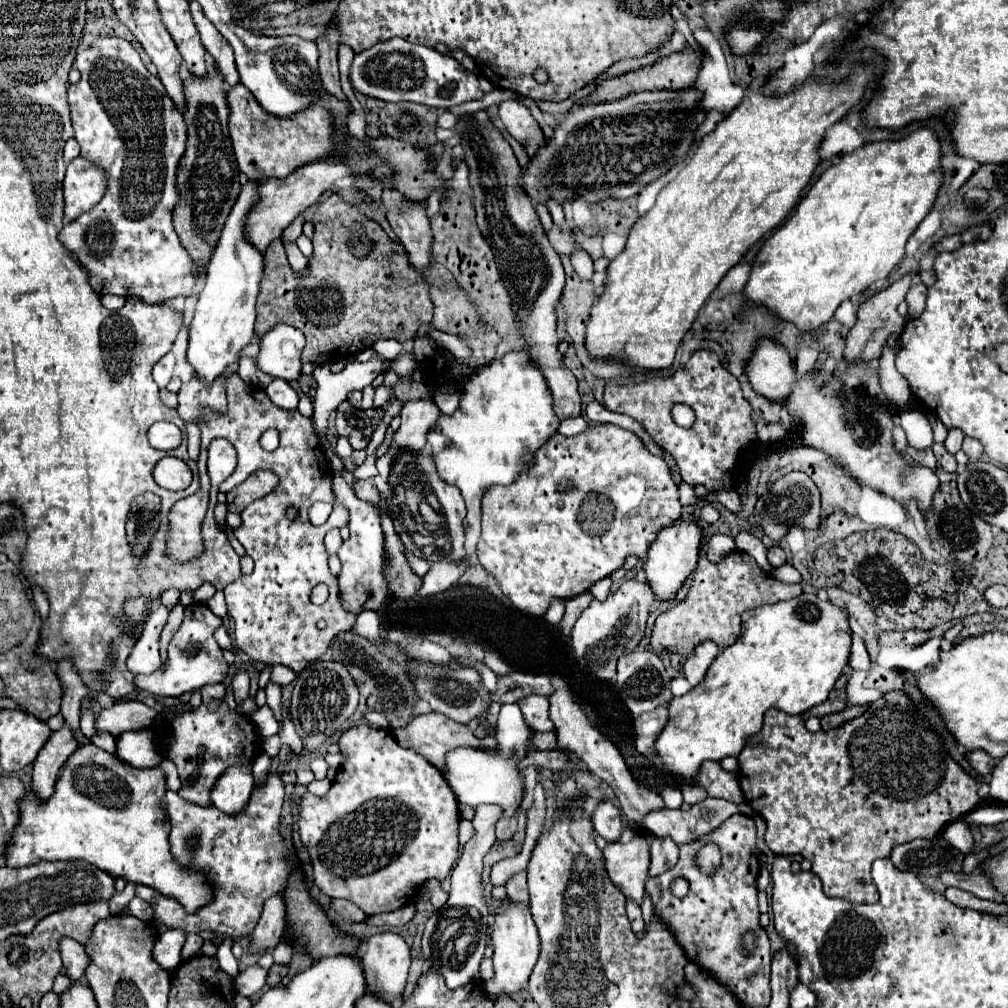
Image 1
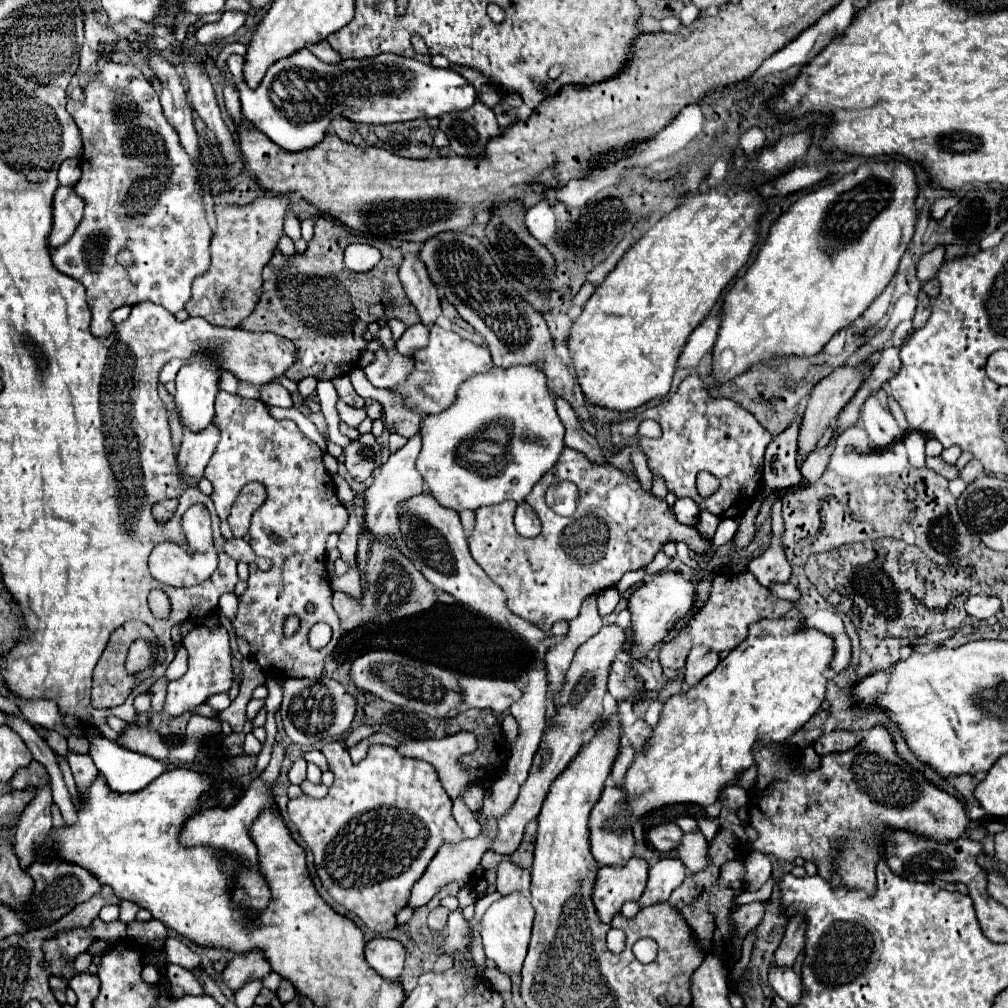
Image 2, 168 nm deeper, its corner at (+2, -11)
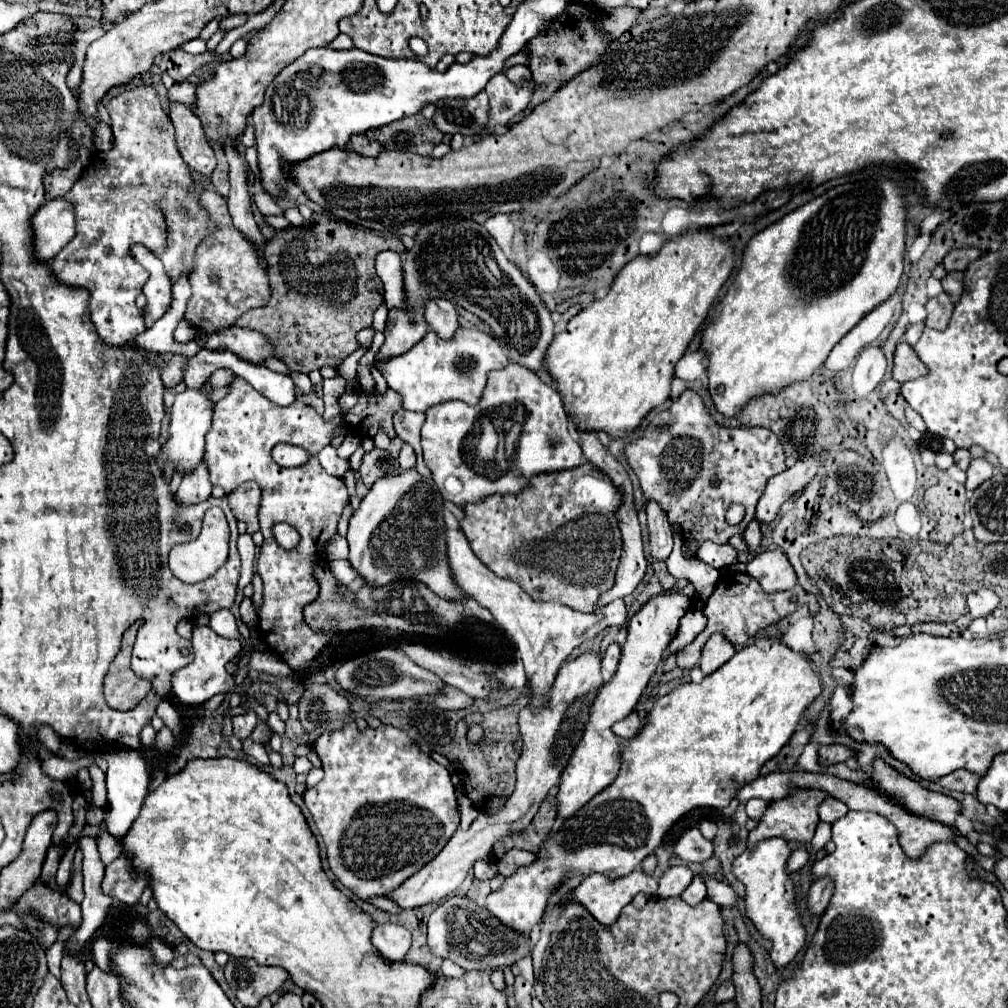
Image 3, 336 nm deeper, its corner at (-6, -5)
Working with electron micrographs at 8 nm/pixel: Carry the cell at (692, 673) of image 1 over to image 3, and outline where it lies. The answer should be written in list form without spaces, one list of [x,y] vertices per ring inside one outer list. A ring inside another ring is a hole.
[[[713,634],[707,644],[703,646],[703,656],[701,656],[701,664],[699,668],[703,670],[703,674],[711,674],[717,668],[721,668],[729,658],[733,658],[735,654],[735,646],[731,642],[727,642],[727,638],[723,634]]]

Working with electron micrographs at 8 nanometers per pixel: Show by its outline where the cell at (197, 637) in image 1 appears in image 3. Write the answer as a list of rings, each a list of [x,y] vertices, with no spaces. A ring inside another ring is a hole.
[[[193,626],[193,638],[191,638],[191,644],[193,644],[193,662],[187,664],[185,668],[177,670],[171,678],[173,682],[173,694],[183,702],[183,704],[189,704],[189,706],[199,706],[203,702],[207,702],[209,698],[213,698],[215,694],[227,694],[227,692],[233,692],[235,690],[235,680],[233,676],[225,670],[227,662],[231,662],[239,650],[241,650],[241,642],[239,640],[229,640],[229,638],[223,638],[219,634],[215,634],[209,626]]]

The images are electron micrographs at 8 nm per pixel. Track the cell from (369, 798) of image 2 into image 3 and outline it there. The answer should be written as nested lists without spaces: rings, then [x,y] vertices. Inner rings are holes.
[[[349,722],[341,730],[321,734],[315,740],[315,752],[323,762],[325,778],[315,788],[307,790],[303,800],[325,840],[333,874],[361,900],[383,896],[401,886],[409,876],[431,862],[457,830],[459,812],[449,772],[429,754],[421,752],[405,732],[387,724],[375,730],[359,730],[355,722]]]

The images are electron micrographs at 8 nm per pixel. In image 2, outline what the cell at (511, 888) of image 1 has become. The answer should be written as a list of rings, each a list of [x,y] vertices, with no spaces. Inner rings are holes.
[[[501,862],[497,866],[497,892],[501,892],[503,896],[513,892],[529,896],[529,882],[531,882],[529,870],[523,870],[511,862]]]

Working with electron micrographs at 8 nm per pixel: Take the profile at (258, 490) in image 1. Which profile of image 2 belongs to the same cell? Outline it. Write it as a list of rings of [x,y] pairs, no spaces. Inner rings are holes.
[[[249,482],[243,486],[239,498],[235,500],[235,504],[231,506],[231,514],[227,518],[233,536],[235,538],[243,538],[249,530],[249,520],[253,516],[253,512],[265,502],[267,498],[267,490],[261,482]]]

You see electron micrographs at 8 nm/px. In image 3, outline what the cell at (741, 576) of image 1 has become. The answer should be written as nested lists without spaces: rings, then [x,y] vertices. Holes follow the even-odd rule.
[[[725,570],[719,578],[719,584],[715,588],[715,592],[709,596],[709,600],[703,606],[705,618],[707,618],[707,626],[705,630],[685,648],[681,648],[677,652],[677,666],[679,668],[693,668],[699,664],[701,658],[701,650],[703,644],[709,640],[711,634],[719,632],[723,636],[727,636],[727,640],[733,646],[745,646],[759,630],[777,624],[781,618],[785,618],[787,614],[795,612],[799,606],[803,606],[807,602],[805,598],[805,590],[801,586],[795,586],[791,590],[785,592],[775,592],[775,594],[767,594],[763,592],[763,588],[759,586],[759,582],[755,582],[749,574],[741,572],[741,570]]]

